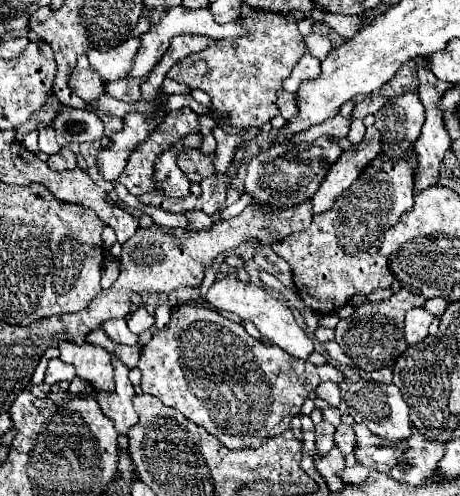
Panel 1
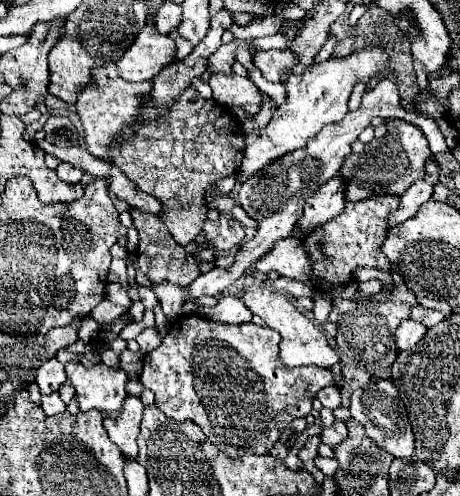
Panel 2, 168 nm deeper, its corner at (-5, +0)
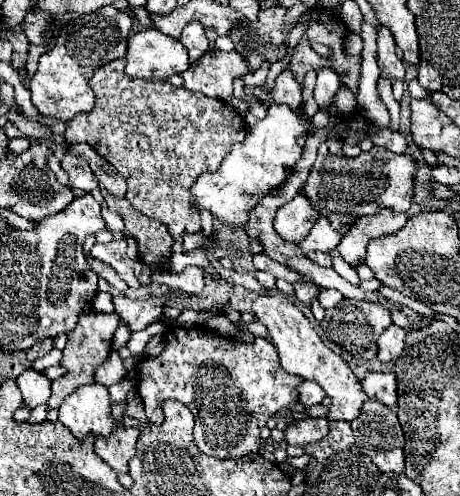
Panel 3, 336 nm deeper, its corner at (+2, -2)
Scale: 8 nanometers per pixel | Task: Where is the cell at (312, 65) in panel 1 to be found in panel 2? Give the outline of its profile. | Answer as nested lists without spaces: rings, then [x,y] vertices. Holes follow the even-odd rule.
[[[256,50],[252,62],[268,82],[280,82],[280,72],[292,70],[294,54],[290,50]]]

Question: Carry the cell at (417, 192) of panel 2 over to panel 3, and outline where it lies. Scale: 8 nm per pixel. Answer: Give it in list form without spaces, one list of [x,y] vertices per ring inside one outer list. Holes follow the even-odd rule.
[[[383,208],[373,216],[363,216],[349,228],[349,232],[339,242],[337,250],[351,266],[361,264],[365,260],[365,250],[369,240],[397,232],[407,220],[409,216],[405,212],[399,214],[399,212],[393,212],[391,208]]]

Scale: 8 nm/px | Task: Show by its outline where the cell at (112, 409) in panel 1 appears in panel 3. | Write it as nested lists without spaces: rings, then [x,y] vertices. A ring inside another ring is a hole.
[[[117,426],[113,436],[97,436],[95,452],[117,472],[129,472],[129,458],[135,454],[139,430],[133,426]]]

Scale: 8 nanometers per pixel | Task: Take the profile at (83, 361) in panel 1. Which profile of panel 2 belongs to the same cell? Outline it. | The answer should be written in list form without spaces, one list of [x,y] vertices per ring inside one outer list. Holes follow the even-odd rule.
[[[78,362],[66,364],[66,374],[76,388],[76,400],[82,412],[100,410],[106,414],[118,412],[126,398],[126,382],[128,376],[120,368],[108,368],[104,364],[96,364],[86,368]]]

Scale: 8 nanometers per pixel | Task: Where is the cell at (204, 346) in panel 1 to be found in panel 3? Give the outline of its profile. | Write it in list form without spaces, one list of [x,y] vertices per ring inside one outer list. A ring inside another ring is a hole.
[[[169,328],[165,334],[165,348],[159,356],[145,356],[139,362],[139,378],[137,390],[145,404],[147,420],[153,424],[163,422],[163,402],[177,400],[185,404],[195,416],[195,444],[203,454],[213,458],[241,458],[261,448],[261,428],[267,420],[283,406],[297,404],[297,386],[299,376],[283,372],[279,366],[277,350],[271,340],[255,336],[251,344],[241,340],[223,338],[211,334],[203,328]]]

